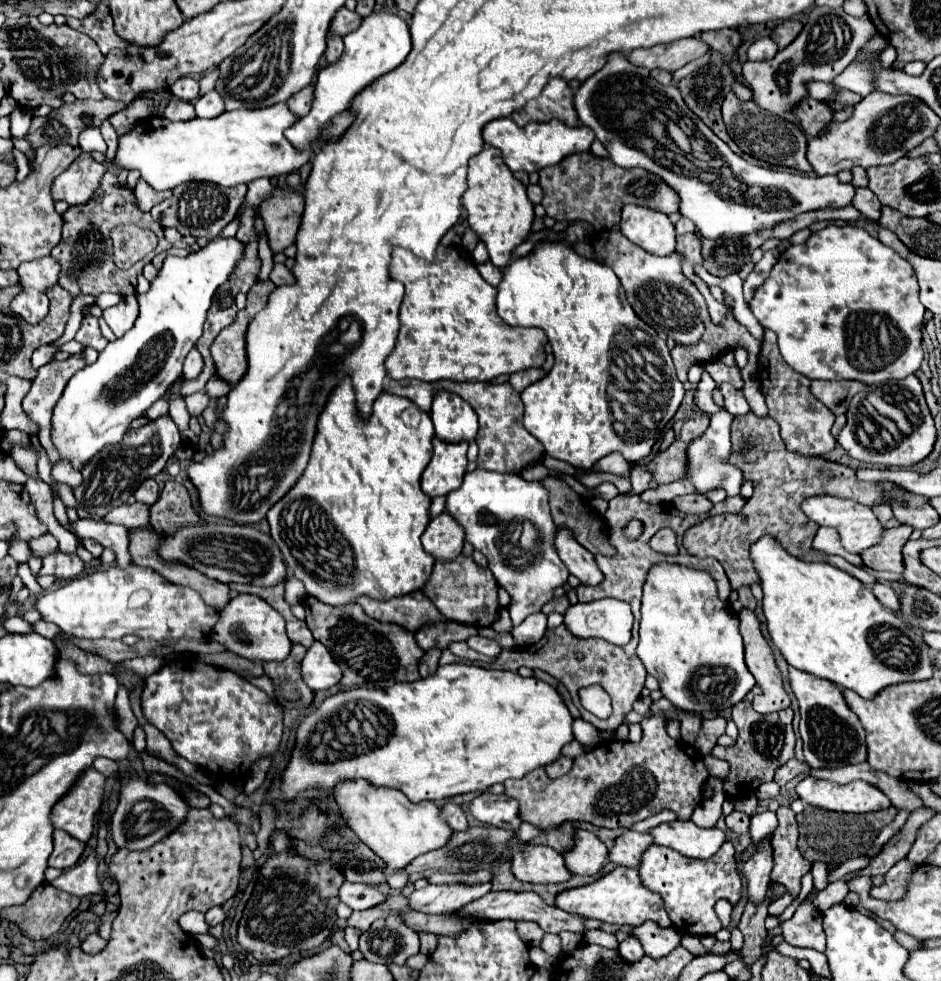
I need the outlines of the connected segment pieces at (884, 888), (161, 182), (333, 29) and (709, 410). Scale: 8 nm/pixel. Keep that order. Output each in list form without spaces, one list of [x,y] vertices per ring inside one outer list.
[[[900,860],[896,866],[892,866],[892,870],[886,874],[886,882],[882,886],[874,886],[870,890],[870,894],[878,900],[902,900],[906,896],[906,888],[908,888],[908,880],[912,876],[912,872],[918,868],[916,862],[910,860]]]
[[[272,104],[260,110],[232,110],[218,118],[194,118],[190,122],[166,122],[162,128],[140,134],[136,130],[120,136],[120,148],[114,166],[140,170],[142,178],[154,190],[172,190],[184,182],[214,182],[220,186],[248,184],[256,178],[272,178],[304,166],[314,146],[296,150],[284,136],[284,130],[296,122],[288,104]]]
[[[340,8],[336,16],[332,18],[328,36],[346,36],[360,24],[360,16],[356,12],[350,12],[348,8]]]
[[[704,372],[704,374],[702,374],[702,380],[698,382],[696,392],[694,392],[694,404],[696,404],[696,408],[698,408],[700,412],[704,412],[704,414],[714,414],[718,412],[718,410],[723,409],[717,404],[714,404],[712,398],[714,388],[716,388],[716,384],[714,384],[712,376],[708,376],[708,374]]]

